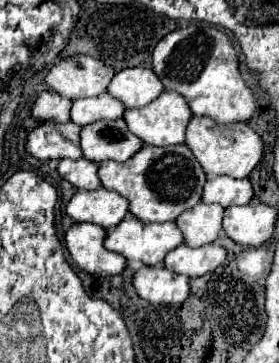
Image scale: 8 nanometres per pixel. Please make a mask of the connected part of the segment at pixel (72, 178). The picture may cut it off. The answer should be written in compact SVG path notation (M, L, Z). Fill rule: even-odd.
M64 158L64 160L60 160L58 174L80 190L96 190L102 186L102 182L98 178L98 164L90 162L86 158L80 158L80 160Z

